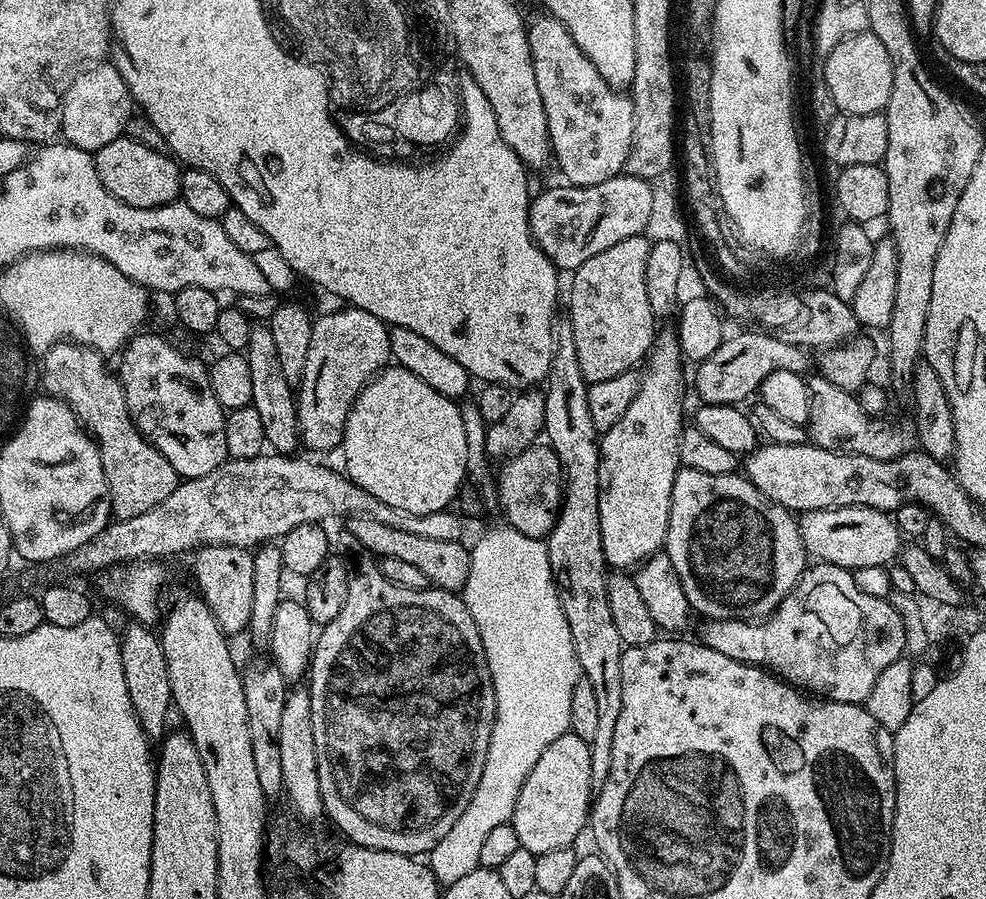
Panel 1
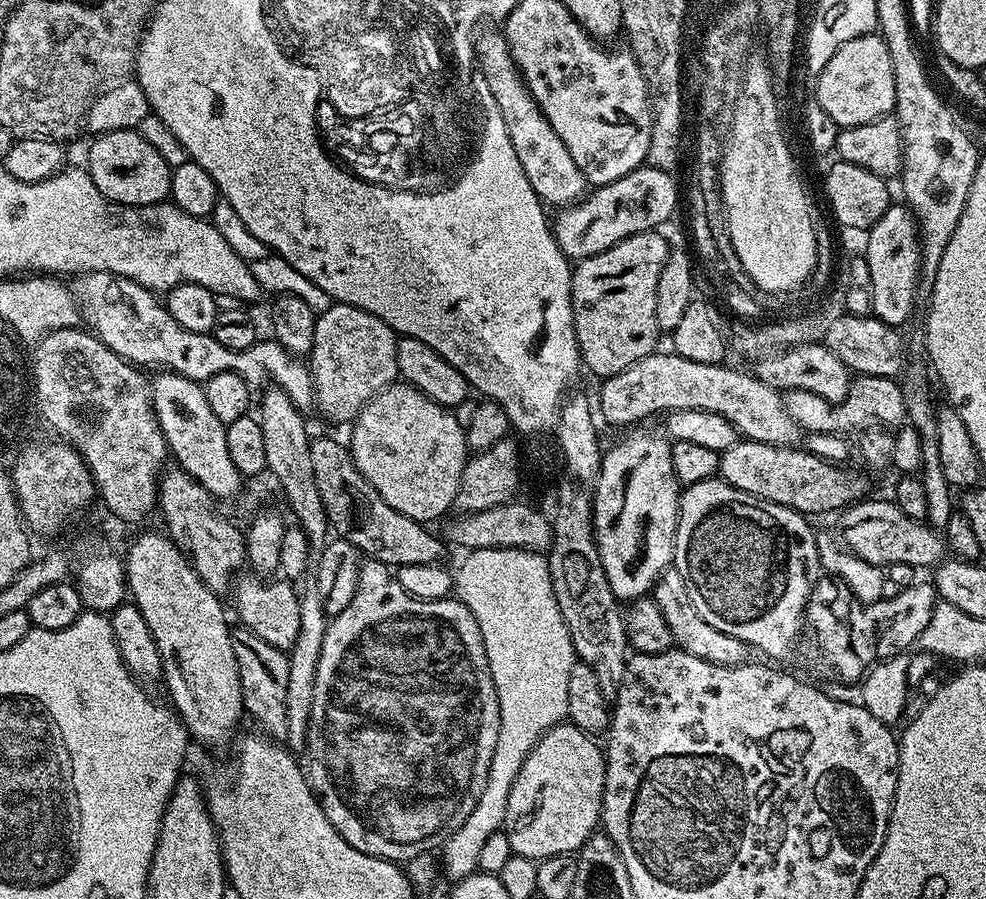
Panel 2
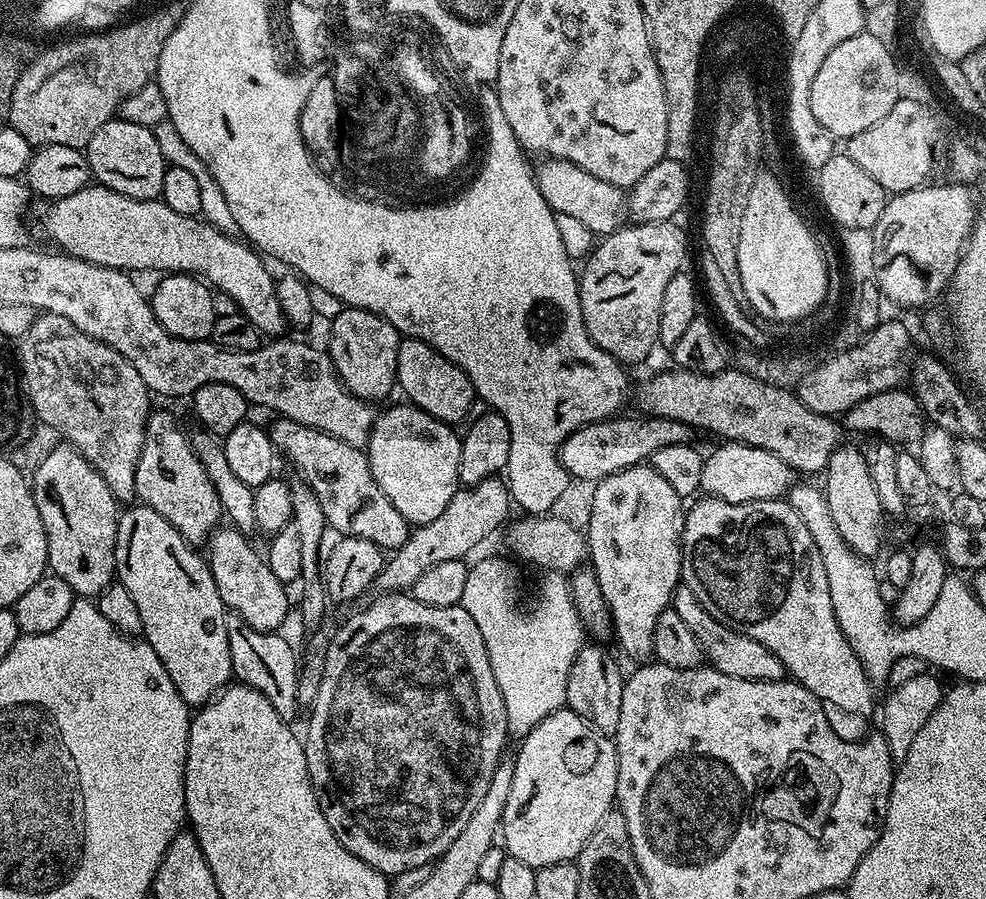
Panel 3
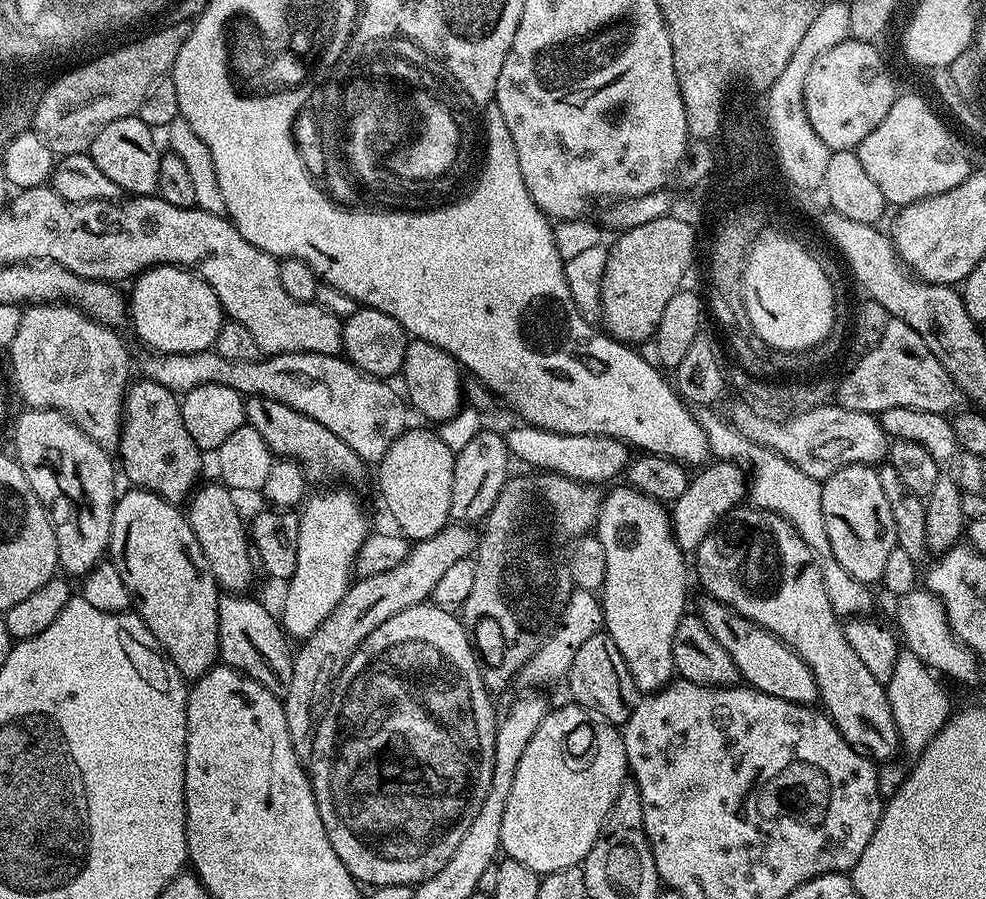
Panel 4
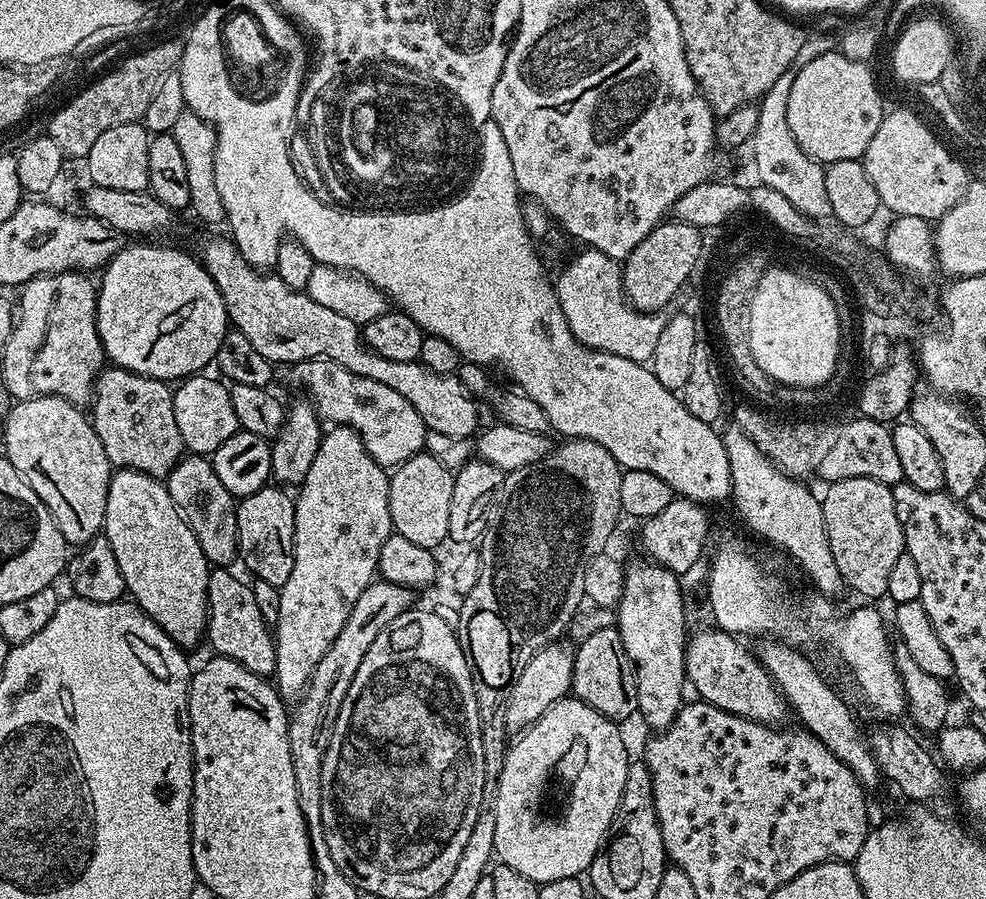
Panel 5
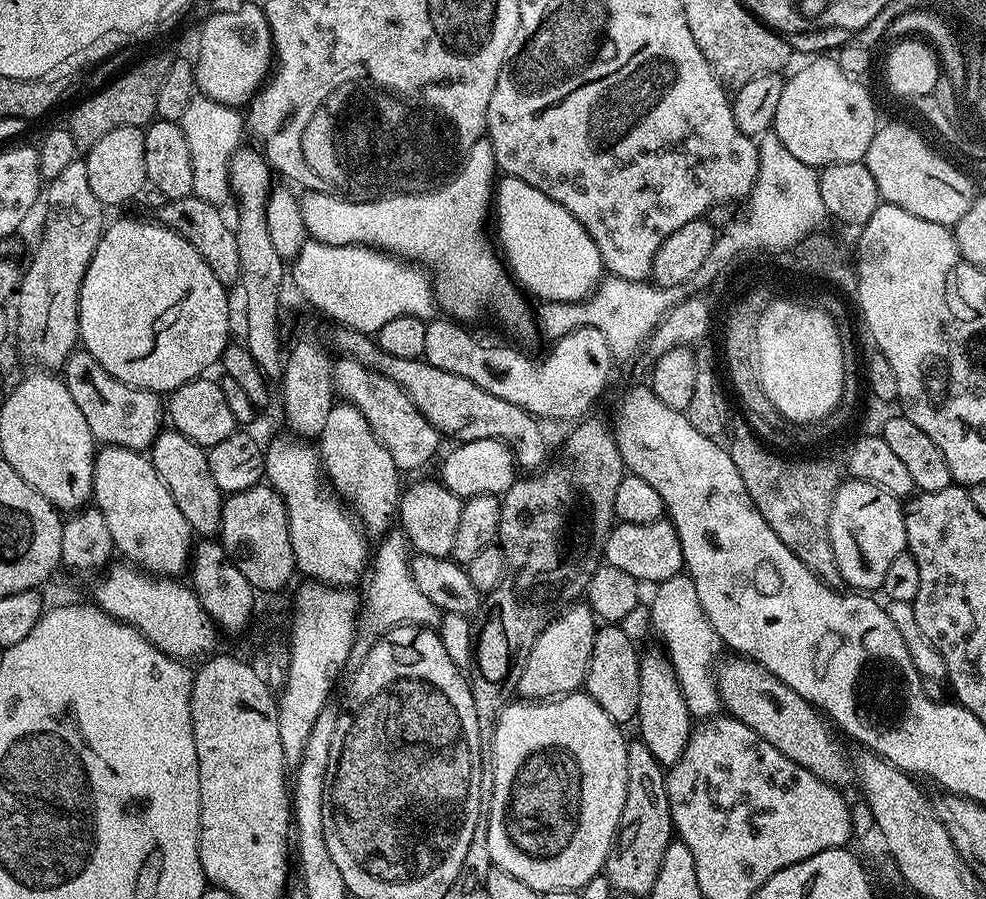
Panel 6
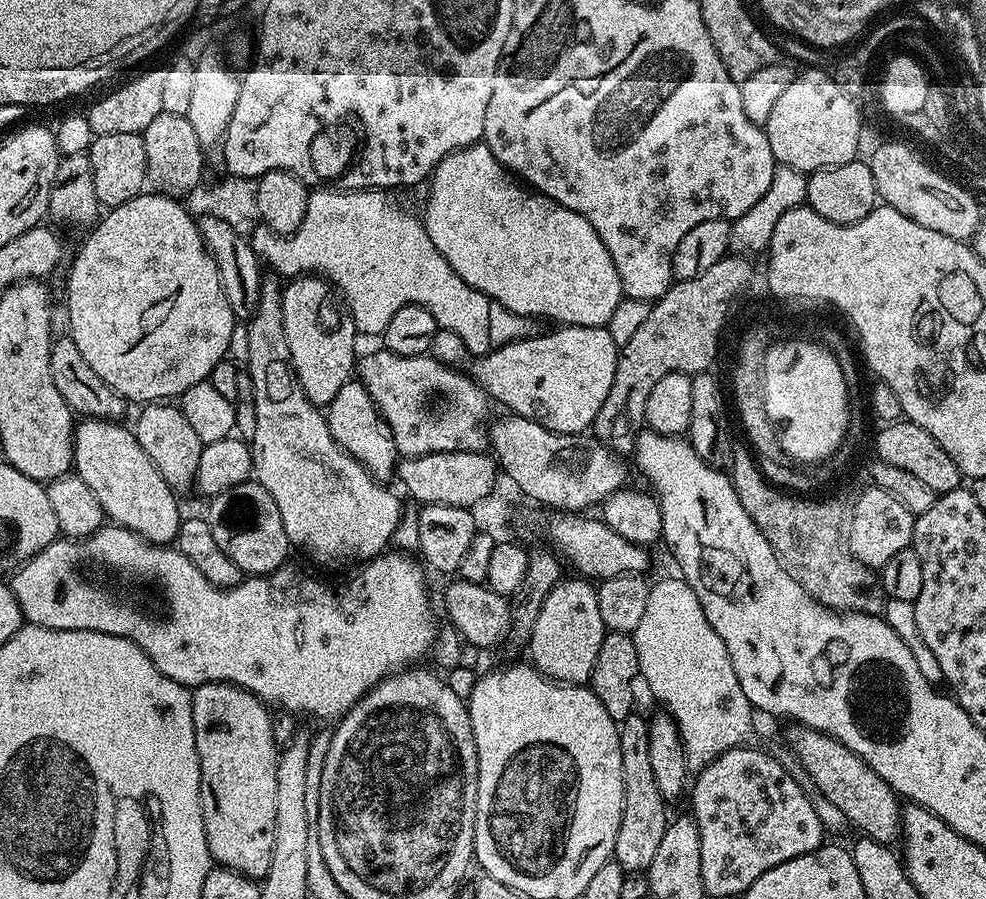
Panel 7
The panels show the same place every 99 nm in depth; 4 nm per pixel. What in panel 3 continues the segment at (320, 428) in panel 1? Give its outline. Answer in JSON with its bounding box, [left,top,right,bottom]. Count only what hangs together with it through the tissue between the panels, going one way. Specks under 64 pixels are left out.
[326,307,400,402]

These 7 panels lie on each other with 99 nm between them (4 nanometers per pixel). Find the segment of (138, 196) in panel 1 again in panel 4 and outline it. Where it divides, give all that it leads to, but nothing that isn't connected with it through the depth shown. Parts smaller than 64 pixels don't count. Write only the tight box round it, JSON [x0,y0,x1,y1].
[90,115,162,196]

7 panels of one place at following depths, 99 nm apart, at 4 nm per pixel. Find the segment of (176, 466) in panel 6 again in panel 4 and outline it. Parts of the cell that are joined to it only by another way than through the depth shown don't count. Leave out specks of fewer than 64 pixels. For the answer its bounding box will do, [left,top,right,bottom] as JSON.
[186,483,254,594]

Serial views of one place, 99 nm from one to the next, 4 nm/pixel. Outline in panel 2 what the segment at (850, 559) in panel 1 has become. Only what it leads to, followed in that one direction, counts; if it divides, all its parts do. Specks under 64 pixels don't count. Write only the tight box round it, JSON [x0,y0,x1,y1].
[840,498,946,570]

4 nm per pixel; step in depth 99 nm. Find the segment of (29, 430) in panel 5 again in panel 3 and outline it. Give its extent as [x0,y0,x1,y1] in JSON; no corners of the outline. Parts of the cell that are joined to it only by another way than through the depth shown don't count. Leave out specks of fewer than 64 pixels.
[30,446,120,598]

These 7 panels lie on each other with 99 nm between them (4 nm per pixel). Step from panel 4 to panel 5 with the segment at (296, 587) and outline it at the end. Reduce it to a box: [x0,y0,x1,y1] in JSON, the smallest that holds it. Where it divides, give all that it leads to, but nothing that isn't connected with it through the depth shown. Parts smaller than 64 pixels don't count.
[274,426,393,702]

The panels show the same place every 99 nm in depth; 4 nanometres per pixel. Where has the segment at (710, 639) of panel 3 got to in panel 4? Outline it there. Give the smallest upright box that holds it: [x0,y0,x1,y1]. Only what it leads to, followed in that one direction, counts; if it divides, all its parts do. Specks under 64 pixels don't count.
[698,595,820,704]

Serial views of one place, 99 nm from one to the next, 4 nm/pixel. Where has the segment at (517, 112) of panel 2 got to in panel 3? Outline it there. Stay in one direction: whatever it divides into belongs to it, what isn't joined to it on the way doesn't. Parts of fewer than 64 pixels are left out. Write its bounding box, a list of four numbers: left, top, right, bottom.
[534,158,625,238]

